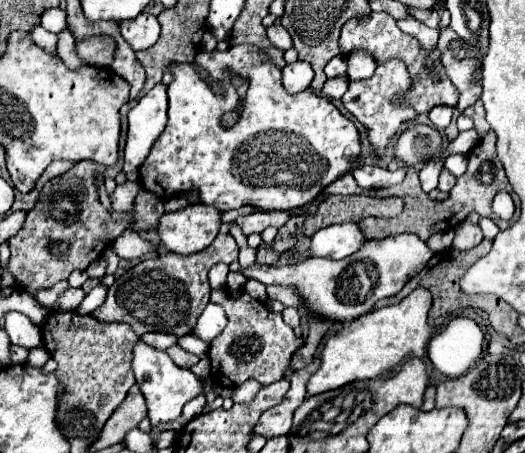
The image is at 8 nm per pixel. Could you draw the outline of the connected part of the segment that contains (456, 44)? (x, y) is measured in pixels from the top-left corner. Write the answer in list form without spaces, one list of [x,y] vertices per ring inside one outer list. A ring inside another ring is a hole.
[[[444,28],[440,32],[438,50],[440,50],[440,62],[446,68],[448,78],[460,92],[458,108],[462,112],[464,108],[472,106],[480,98],[480,92],[482,92],[480,86],[472,84],[472,78],[470,78],[478,64],[476,52],[466,44],[466,40],[456,36],[452,28]],[[466,48],[468,48],[468,56],[466,56]]]

